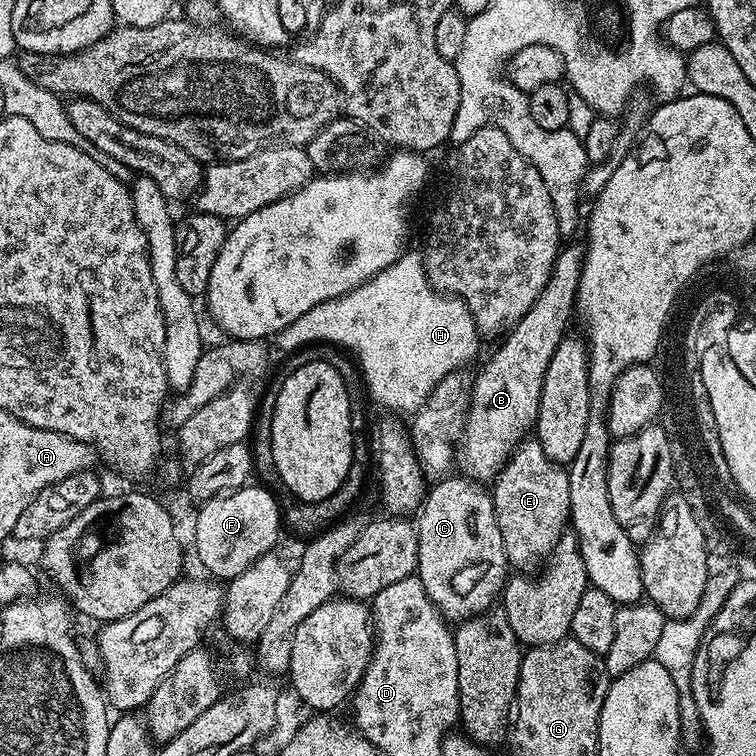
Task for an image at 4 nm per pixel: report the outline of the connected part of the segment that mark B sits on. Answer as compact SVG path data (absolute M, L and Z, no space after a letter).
M574 242L565 243L556 253L550 278L546 286L542 286L542 294L534 306L530 306L530 310L526 310L522 319L499 341L500 349L481 366L480 377L475 377L471 409L458 441L458 468L460 464L459 471L469 480L495 481L521 440L533 431L546 366L550 366L554 350L569 331L568 323L574 320L585 245L570 243Z

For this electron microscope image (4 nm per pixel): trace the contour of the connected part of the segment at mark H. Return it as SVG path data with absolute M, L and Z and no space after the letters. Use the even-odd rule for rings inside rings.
M412 250L405 251L386 270L382 270L362 286L350 290L345 296L322 302L314 306L314 310L306 310L302 318L290 322L290 326L275 333L275 340L284 354L291 354L309 344L331 344L351 354L360 369L367 395L371 399L373 396L382 407L390 408L394 414L419 412L447 375L468 366L464 364L475 358L482 343L468 307L456 297L432 288L424 270L423 255Z

